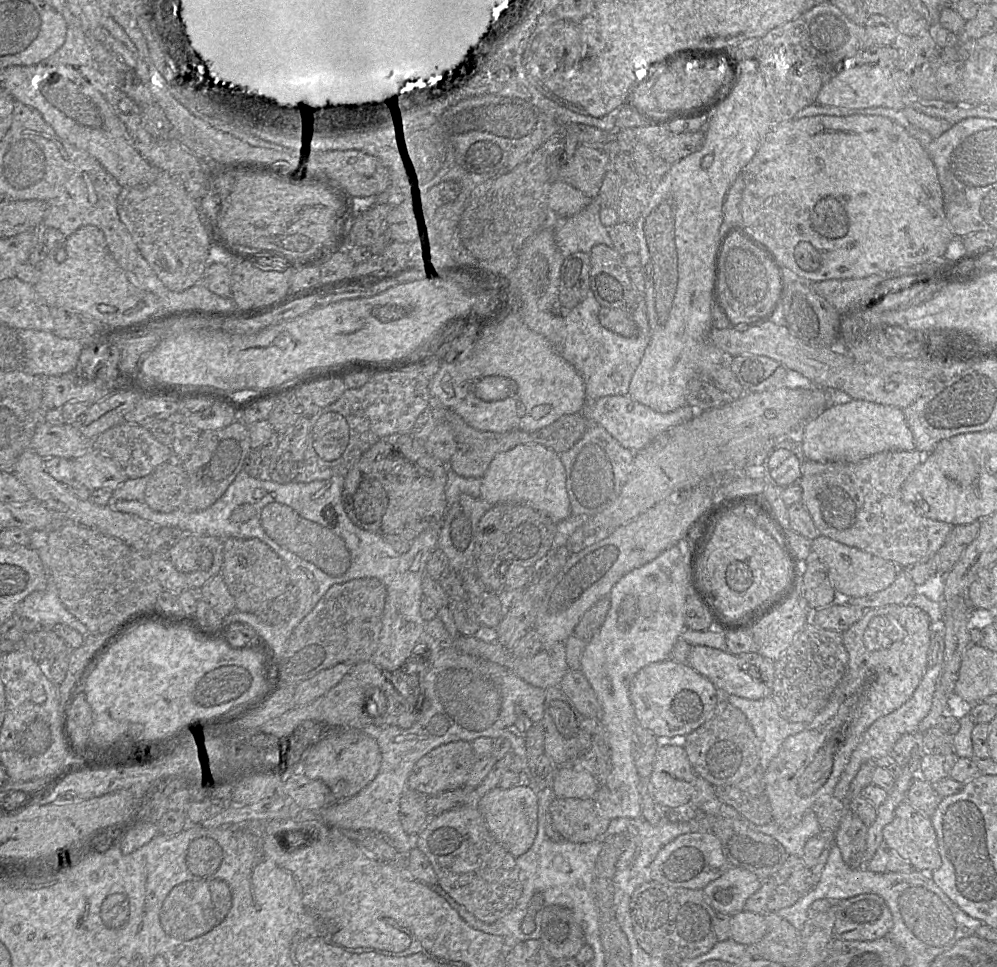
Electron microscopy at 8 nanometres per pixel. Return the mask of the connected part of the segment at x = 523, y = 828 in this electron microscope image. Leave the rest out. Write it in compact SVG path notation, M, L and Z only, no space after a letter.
M517 785L502 789L497 786L482 797L478 810L496 841L515 859L531 848L538 830L538 795L534 787Z

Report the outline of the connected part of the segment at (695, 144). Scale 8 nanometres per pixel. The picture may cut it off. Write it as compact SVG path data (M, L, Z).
M704 131L670 134L654 146L649 146L655 155L674 164L686 156L698 151L705 139Z

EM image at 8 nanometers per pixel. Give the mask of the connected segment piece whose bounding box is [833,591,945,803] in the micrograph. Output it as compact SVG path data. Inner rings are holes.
M915 591L914 595L908 600L908 603L923 610L930 619L930 645L927 654L927 667L923 678L918 687L908 701L895 711L876 720L864 733L861 741L855 748L845 767L833 795L841 800L848 800L850 785L857 775L860 767L867 762L877 762L885 757L890 757L890 753L897 741L906 734L917 734L919 726L923 719L928 715L933 697L937 688L937 681L941 675L944 661L944 634L945 626L942 619L942 606L938 602L931 601L922 594Z

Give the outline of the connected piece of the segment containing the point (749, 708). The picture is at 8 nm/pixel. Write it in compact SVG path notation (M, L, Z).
M719 688L716 689L716 694L718 702L729 702L747 717L759 743L760 769L768 766L787 737L804 730L808 724L784 719L779 714L771 695L750 700L729 694Z

